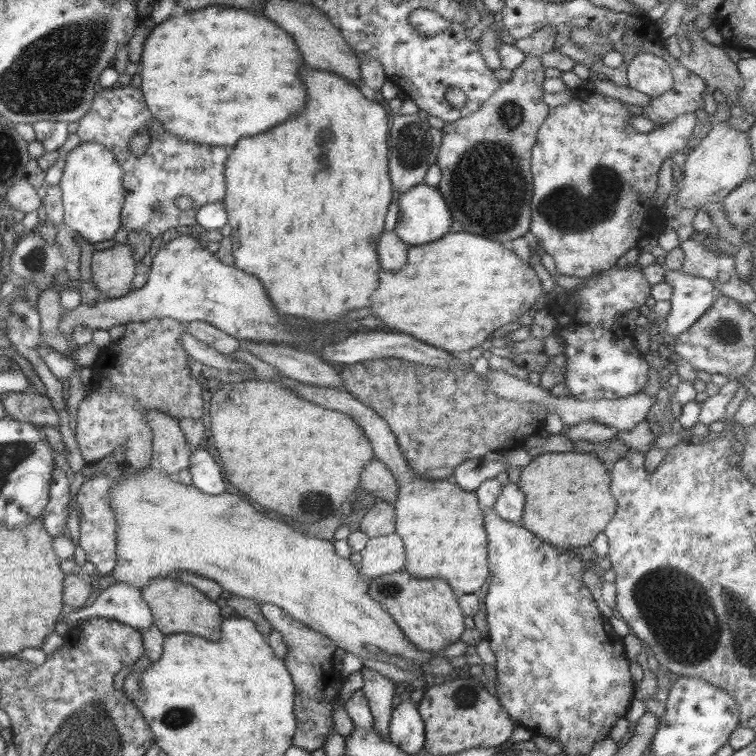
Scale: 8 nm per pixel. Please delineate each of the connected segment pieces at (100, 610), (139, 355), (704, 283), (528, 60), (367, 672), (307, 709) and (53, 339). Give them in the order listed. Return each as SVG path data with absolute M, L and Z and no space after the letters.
M117 582L103 590L91 606L65 615L63 623L69 630L91 617L116 620L139 632L154 625L150 609L140 596L140 590Z
M151 318L151 320L145 320L141 322L125 322L123 336L121 336L119 340L111 343L108 347L100 350L94 364L90 367L95 373L96 378L94 378L91 388L89 388L87 393L85 393L85 396L81 398L78 408L76 409L76 425L74 436L76 438L79 452L86 464L100 461L101 458L105 458L105 456L108 454L113 453L115 448L118 446L124 447L123 466L131 467L132 469L137 470L146 468L154 463L152 460L151 428L149 428L149 424L145 422L145 411L147 411L147 409L161 411L161 413L165 413L166 415L169 415L170 417L173 417L173 419L177 420L180 418L193 418L193 420L201 420L201 405L203 404L203 398L201 397L201 388L199 387L199 384L197 384L195 379L190 375L190 370L187 367L187 352L185 352L183 346L181 346L181 340L179 340L183 330L183 324L177 322L177 320L169 318Z
M651 263L642 268L643 276L649 284L653 283L667 283L673 288L671 298L669 298L669 314L665 318L665 328L662 332L669 336L677 336L681 332L685 332L705 311L709 305L713 303L713 299L719 295L718 290L715 290L712 282L706 278L698 276L691 276L679 270L671 271L665 268L665 265L658 263Z
M525 55L521 64L513 70L510 79L500 81L497 90L488 100L485 100L485 103L468 116L445 123L440 130L441 142L435 163L440 170L440 180L439 186L435 187L443 194L442 197L451 212L451 218L461 224L463 232L508 245L513 239L523 237L529 229L530 151L549 108L542 100L542 84L545 79L543 70L539 57Z
M367 667L360 668L363 685L360 688L368 703L370 714L373 718L372 730L381 734L384 738L387 736L387 726L393 709L393 684L387 677L373 671Z
M259 603L260 612L271 625L272 631L277 632L285 644L284 665L289 672L293 686L293 716L295 716L295 732L292 745L310 753L317 748L323 748L325 738L331 734L333 722L331 714L335 697L321 696L323 688L328 684L331 674L335 672L333 652L336 645L320 633L310 630L301 622L284 614L275 606Z
M51 286L47 287L47 289L39 292L36 300L36 310L40 316L40 336L45 338L46 343L55 352L65 355L69 352L69 343L58 332L62 308L59 297L57 290Z

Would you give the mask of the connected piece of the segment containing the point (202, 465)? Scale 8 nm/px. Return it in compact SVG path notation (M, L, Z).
M195 449L189 456L191 485L206 495L217 496L225 491L221 468L211 458L206 449Z

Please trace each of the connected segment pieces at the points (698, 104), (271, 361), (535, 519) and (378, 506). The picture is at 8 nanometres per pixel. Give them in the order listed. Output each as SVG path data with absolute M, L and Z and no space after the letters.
M682 66L674 73L671 90L659 97L651 97L649 104L643 108L641 116L653 122L654 130L682 114L694 114L695 110L703 109L701 93L706 87L704 81L699 77L697 84L693 73Z
M245 341L245 344L246 351L253 354L259 360L266 362L269 366L275 367L283 377L323 388L331 386L331 388L337 388L337 390L344 390L336 368L323 362L316 353L304 350L299 351L280 344L259 343L257 341Z
M539 453L523 467L515 482L525 496L519 524L549 545L588 547L616 509L607 470L608 466L591 453Z
M377 501L363 515L358 530L369 539L394 533L395 513L390 503Z

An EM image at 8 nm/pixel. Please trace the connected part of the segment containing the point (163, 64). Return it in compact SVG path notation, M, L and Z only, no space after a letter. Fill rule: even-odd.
M209 6L155 25L143 42L140 92L146 108L169 134L209 146L233 146L241 136L265 132L301 112L305 90L297 76L301 56L281 28L243 10Z

